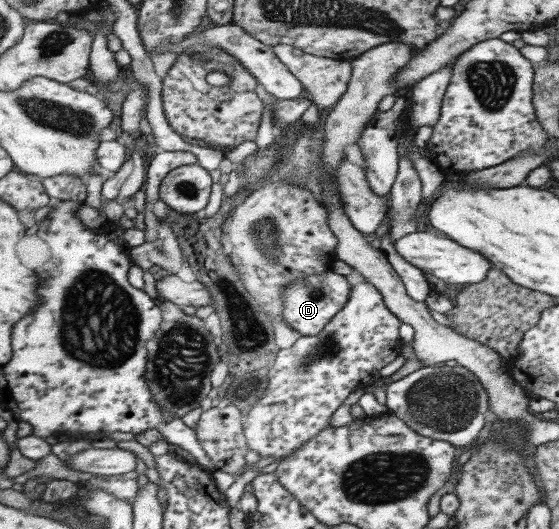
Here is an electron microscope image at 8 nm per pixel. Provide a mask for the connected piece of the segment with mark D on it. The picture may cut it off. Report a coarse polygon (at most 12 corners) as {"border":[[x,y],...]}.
{"border":[[306,274],[282,288],[282,317],[316,335],[350,295],[344,276]]}

